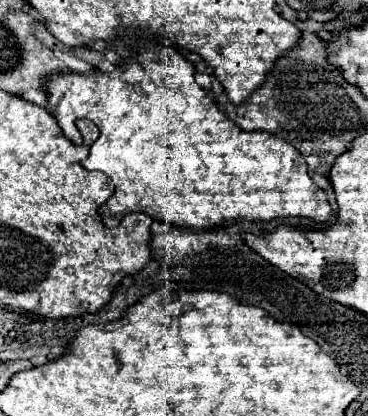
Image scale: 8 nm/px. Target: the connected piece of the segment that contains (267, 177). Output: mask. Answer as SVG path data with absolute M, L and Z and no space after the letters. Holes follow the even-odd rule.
M147 42L137 58L125 60L111 74L99 70L93 74L53 74L47 92L49 110L73 144L83 144L75 120L85 118L99 128L99 138L89 146L89 156L81 164L87 170L105 172L115 184L113 196L99 206L99 216L109 228L119 226L129 212L143 212L183 230L213 230L231 224L231 220L269 222L289 216L311 218L321 224L331 216L327 194L309 178L301 152L268 132L241 130L195 82L195 66L177 52L165 54L155 42ZM173 112L195 116L173 116Z

